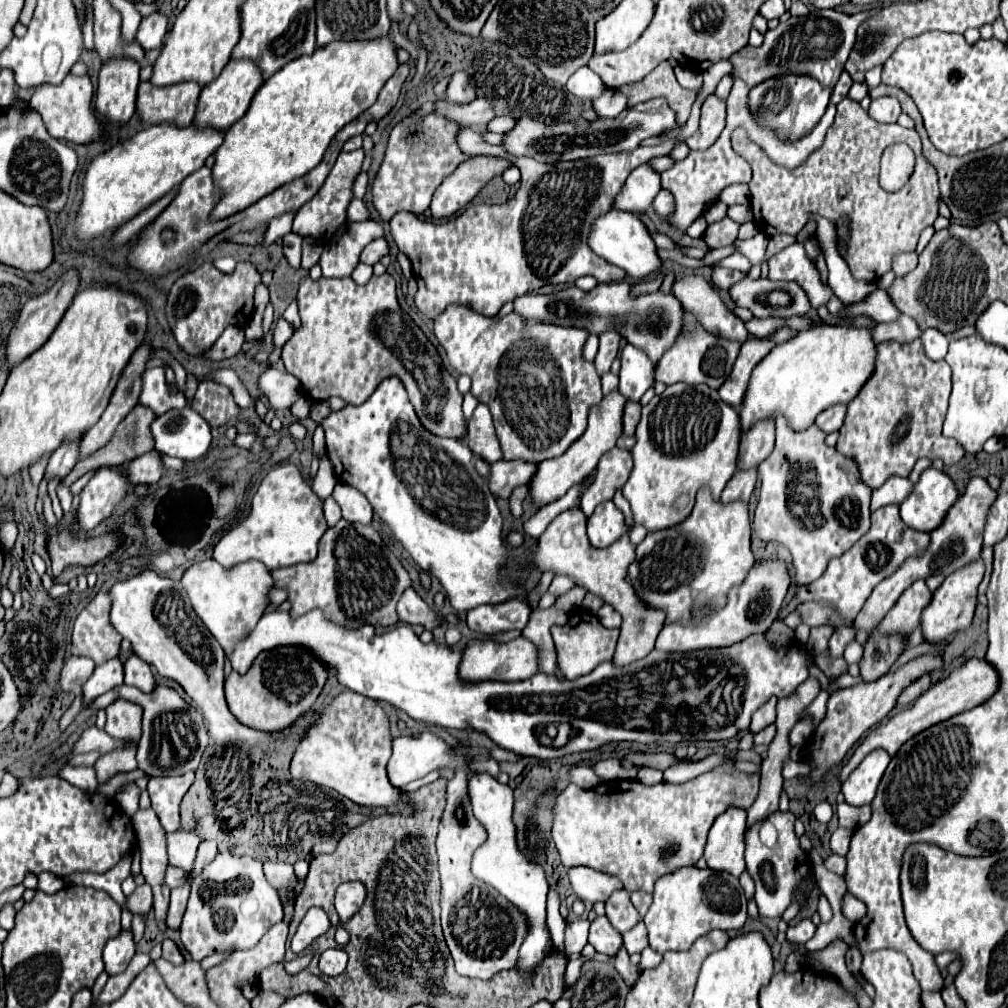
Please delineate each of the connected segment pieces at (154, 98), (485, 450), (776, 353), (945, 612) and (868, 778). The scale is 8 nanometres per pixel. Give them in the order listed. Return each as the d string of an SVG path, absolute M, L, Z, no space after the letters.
M143 81L139 83L137 93L137 115L141 123L173 123L177 127L189 127L199 93L201 87L197 87L197 83L153 87Z
M479 403L473 417L469 419L467 427L467 445L473 449L475 455L483 457L487 463L501 459L499 439L495 435L493 419L489 413L489 407L485 403Z
M815 325L799 331L787 343L775 345L751 373L749 389L739 409L741 433L765 419L785 415L793 431L805 431L829 405L849 403L869 379L875 365L875 343L869 327Z
M979 559L977 563L971 563L971 565L963 567L963 569L957 569L955 573L951 573L941 583L941 587L933 593L931 603L921 613L921 631L923 631L923 639L927 643L943 641L949 635L953 635L957 631L963 631L963 629L967 629L971 625L975 605L977 605L977 587L979 587L979 583L983 579L983 573L985 573L985 565Z
M873 749L843 783L841 791L845 795L845 801L849 805L869 805L889 761L891 757L889 753L885 753L885 749Z

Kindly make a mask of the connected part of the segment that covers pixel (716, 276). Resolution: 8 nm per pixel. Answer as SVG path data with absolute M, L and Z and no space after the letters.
M713 267L713 285L719 287L719 289L729 289L733 287L735 281L739 279L745 279L747 273L743 271L731 271L731 269L723 269L723 267Z

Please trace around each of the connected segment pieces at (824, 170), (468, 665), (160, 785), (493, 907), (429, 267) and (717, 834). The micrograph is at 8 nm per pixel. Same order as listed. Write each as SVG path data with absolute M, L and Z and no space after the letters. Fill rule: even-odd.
M849 97L837 105L837 115L831 129L827 129L823 147L811 153L797 169L773 165L765 151L747 137L745 129L733 133L733 149L753 167L753 179L749 183L751 203L761 203L759 225L769 237L777 233L797 235L811 215L827 217L833 223L843 215L851 217L847 265L857 281L879 281L883 273L891 271L893 257L915 251L921 231L937 219L937 169L925 161L919 133L915 129L905 129L899 123L883 125L873 121L867 111ZM893 143L907 143L915 151L917 161L909 181L899 191L889 193L879 185L879 161L885 147ZM859 211L871 221L863 221Z
M525 637L509 643L497 643L491 639L471 639L463 649L459 665L459 677L463 681L523 681L537 673L537 649Z
M193 771L174 777L151 777L149 779L146 790L151 797L151 805L167 833L181 829L180 803L193 781L195 781Z
M457 771L447 783L447 805L437 835L437 857L441 873L441 925L447 947L455 959L457 973L465 977L491 979L503 969L513 969L517 951L527 933L523 913L519 913L493 887L471 873L473 853L487 841L487 829L471 811L467 795L467 773Z
M663 143L657 147L637 147L629 153L597 155L583 161L559 161L557 165L537 163L531 157L511 157L501 149L501 155L493 156L507 157L521 169L521 187L505 205L471 205L459 217L445 223L429 223L409 211L395 213L395 217L391 217L389 221L389 231L399 251L403 251L411 259L413 275L419 283L419 291L415 295L417 309L429 319L441 315L451 303L465 305L481 315L497 315L497 311L507 301L513 301L515 297L531 289L539 289L547 283L575 283L575 279L583 275L593 275L599 279L599 283L621 281L625 277L625 271L597 257L589 249L589 229L593 225L593 219L613 209L613 197L621 193L633 167L649 161L651 157L669 155L671 149L671 143Z
M729 807L715 819L705 845L705 859L711 869L729 871L735 877L745 871L745 829L747 811L741 807Z

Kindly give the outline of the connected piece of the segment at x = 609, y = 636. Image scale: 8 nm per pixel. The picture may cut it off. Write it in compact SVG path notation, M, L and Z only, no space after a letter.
M585 609L571 611L569 619L579 619L579 623L575 627L571 627L571 621L563 627L553 625L551 635L553 635L555 647L557 647L559 671L563 673L565 679L577 679L577 677L583 677L583 675L591 673L597 665L601 665L605 661L611 661L613 651L615 651L615 643L617 643L617 637L619 637L619 629L603 627L599 623L599 619Z

